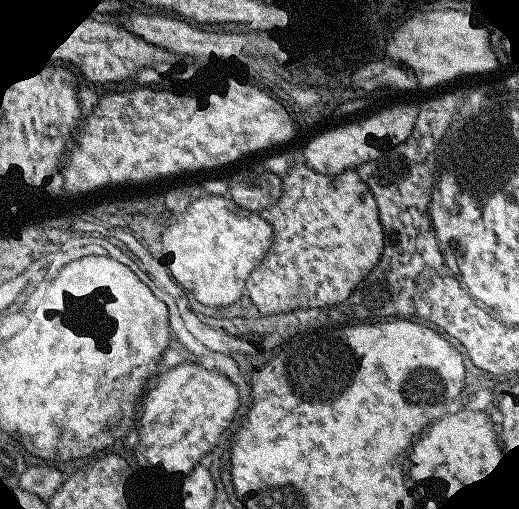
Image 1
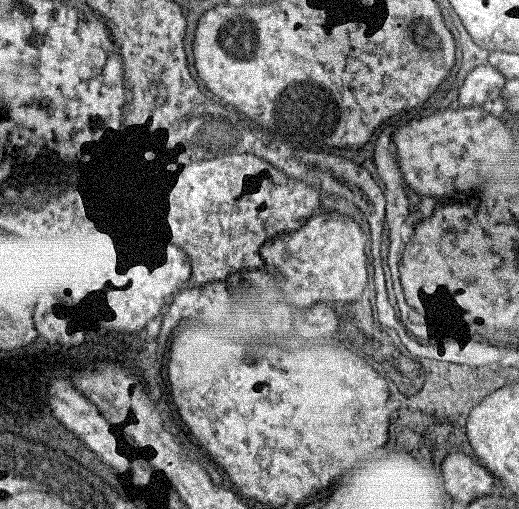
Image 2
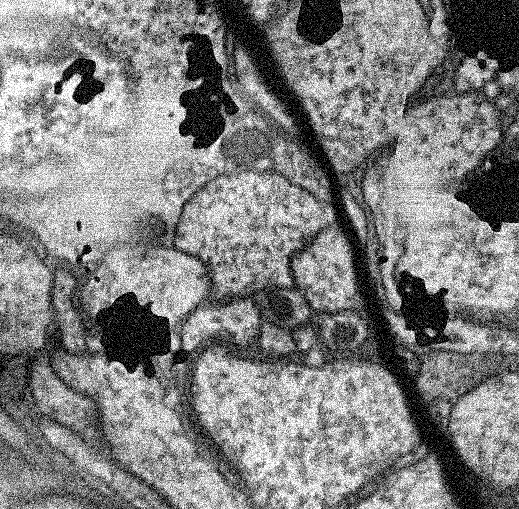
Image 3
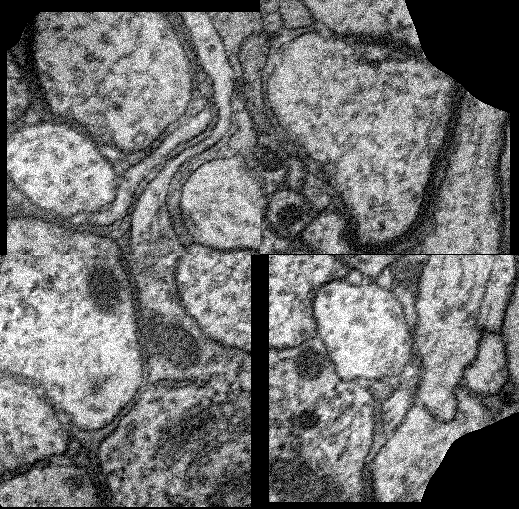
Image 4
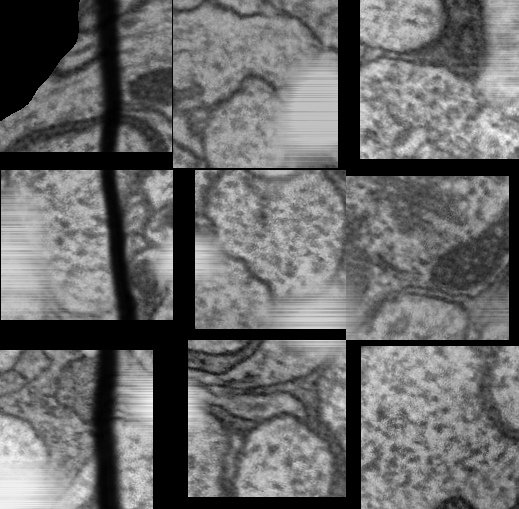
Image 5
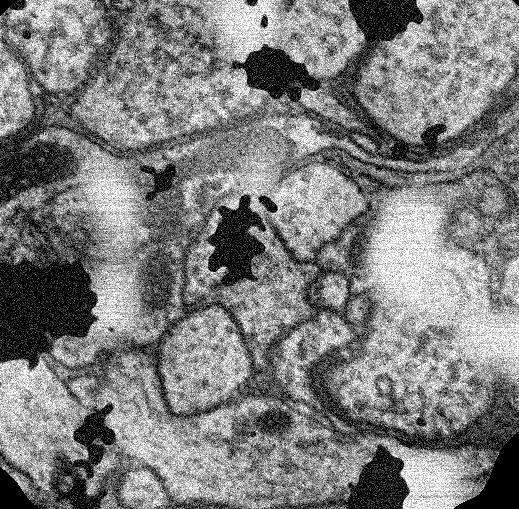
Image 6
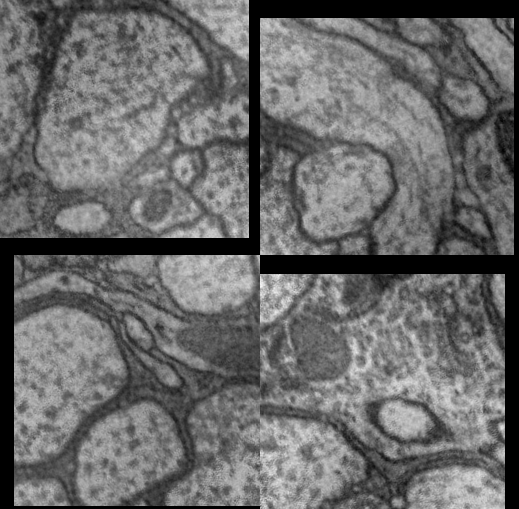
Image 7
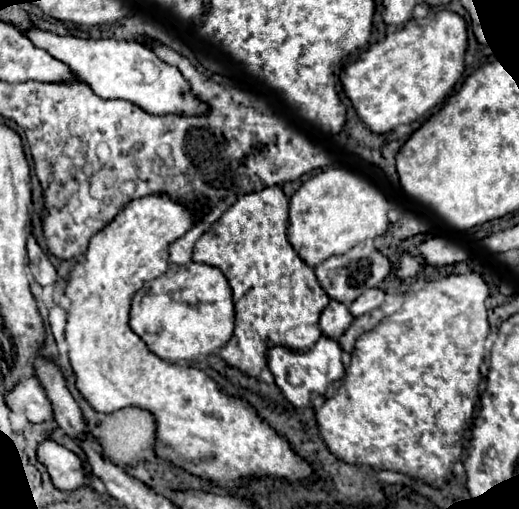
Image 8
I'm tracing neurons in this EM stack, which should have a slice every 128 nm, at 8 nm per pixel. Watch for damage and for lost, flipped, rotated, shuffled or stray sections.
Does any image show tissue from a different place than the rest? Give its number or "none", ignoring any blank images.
none

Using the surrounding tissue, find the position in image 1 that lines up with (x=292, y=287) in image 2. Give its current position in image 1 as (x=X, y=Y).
(x=215, y=214)

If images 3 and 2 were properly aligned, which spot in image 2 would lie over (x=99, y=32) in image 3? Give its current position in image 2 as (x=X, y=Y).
(x=78, y=24)

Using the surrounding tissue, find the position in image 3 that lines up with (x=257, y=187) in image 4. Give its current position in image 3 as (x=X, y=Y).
(x=348, y=303)

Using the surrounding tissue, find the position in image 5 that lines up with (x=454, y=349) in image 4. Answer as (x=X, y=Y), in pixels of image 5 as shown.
(x=227, y=41)

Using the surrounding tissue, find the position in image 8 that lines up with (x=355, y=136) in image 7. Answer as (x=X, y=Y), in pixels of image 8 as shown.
(x=165, y=367)

